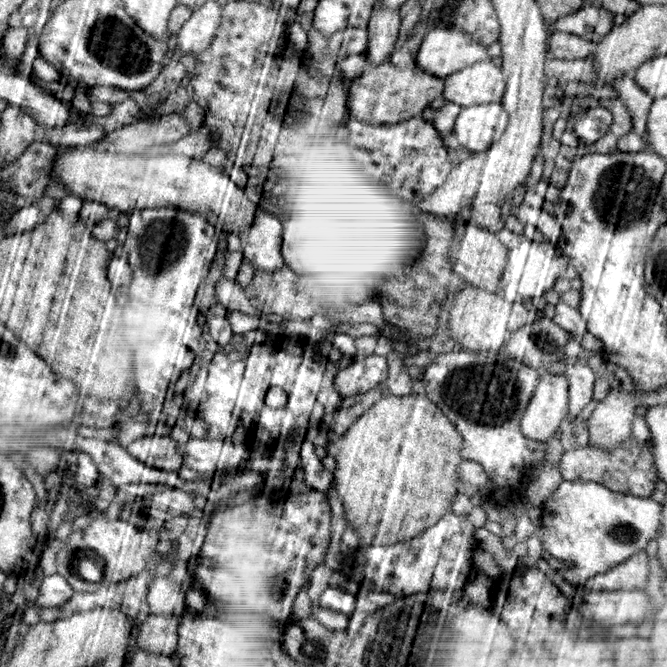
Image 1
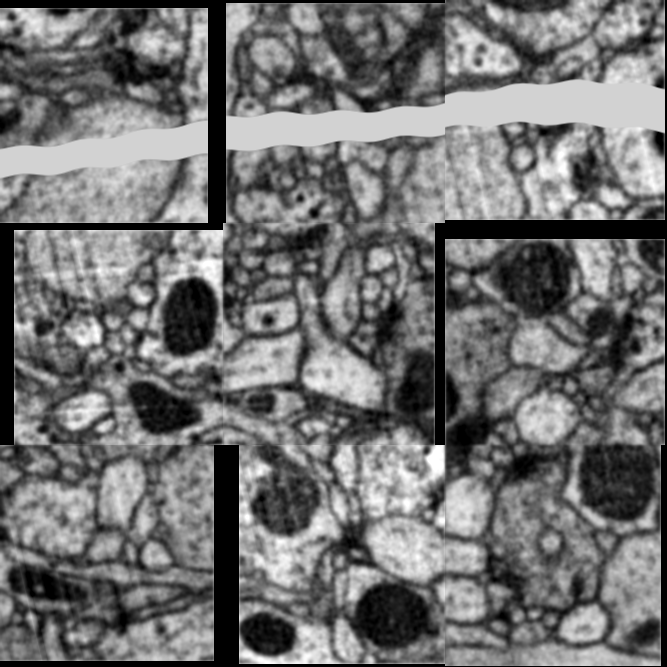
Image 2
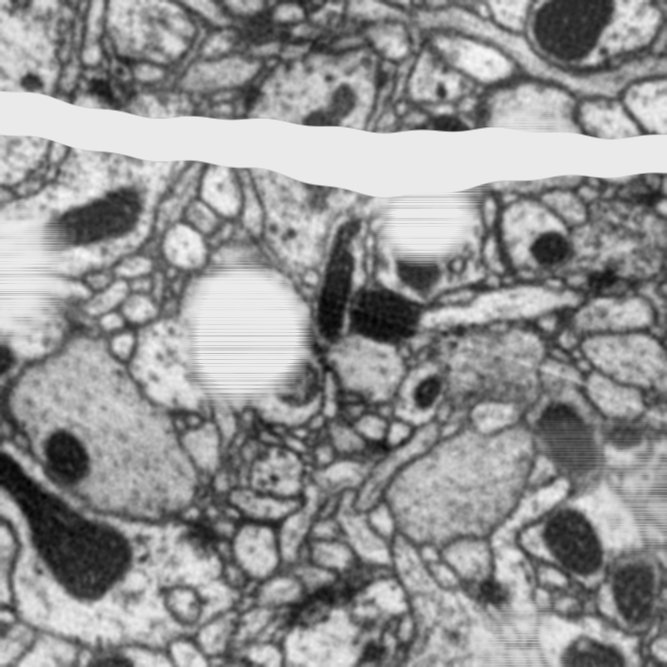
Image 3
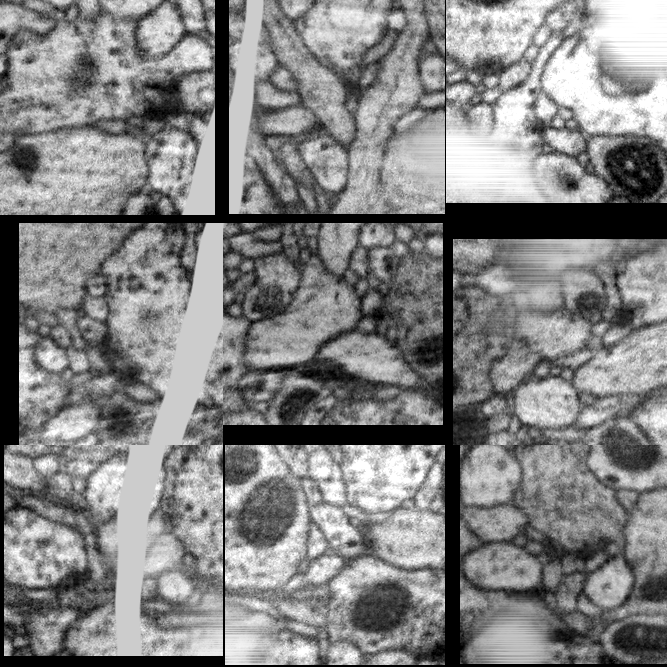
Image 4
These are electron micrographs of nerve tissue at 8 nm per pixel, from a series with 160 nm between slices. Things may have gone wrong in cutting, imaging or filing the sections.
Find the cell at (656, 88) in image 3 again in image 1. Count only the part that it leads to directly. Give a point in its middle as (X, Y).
(659, 77)

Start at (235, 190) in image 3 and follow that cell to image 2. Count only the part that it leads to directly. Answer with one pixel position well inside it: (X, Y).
(123, 485)

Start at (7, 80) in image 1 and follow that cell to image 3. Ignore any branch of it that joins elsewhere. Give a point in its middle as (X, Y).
(186, 248)

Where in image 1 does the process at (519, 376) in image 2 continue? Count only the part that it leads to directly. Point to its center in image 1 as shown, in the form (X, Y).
(478, 255)

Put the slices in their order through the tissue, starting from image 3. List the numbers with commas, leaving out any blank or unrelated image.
3, 4, 2, 1

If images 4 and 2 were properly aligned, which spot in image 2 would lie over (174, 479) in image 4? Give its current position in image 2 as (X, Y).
(164, 460)

